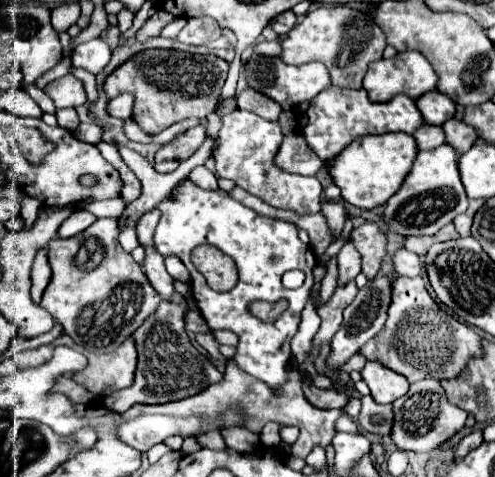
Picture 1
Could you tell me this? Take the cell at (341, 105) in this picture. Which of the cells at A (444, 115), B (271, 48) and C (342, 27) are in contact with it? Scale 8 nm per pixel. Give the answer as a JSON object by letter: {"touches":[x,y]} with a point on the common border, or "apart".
{"A":{"touches":[420,111]},"B":"apart","C":{"touches":[346,87]}}

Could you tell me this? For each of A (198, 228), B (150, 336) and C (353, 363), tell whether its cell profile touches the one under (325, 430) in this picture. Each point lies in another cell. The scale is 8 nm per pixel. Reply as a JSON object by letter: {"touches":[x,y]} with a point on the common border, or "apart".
{"A":{"touches":[259,378]},"B":{"touches":[174,400]},"C":"apart"}

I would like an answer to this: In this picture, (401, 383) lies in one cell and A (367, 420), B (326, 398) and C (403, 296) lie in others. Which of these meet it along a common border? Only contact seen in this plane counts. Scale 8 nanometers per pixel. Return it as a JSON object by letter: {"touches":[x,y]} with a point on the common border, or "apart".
{"A":{"touches":[378,402]},"B":"apart","C":{"touches":[391,369]}}

